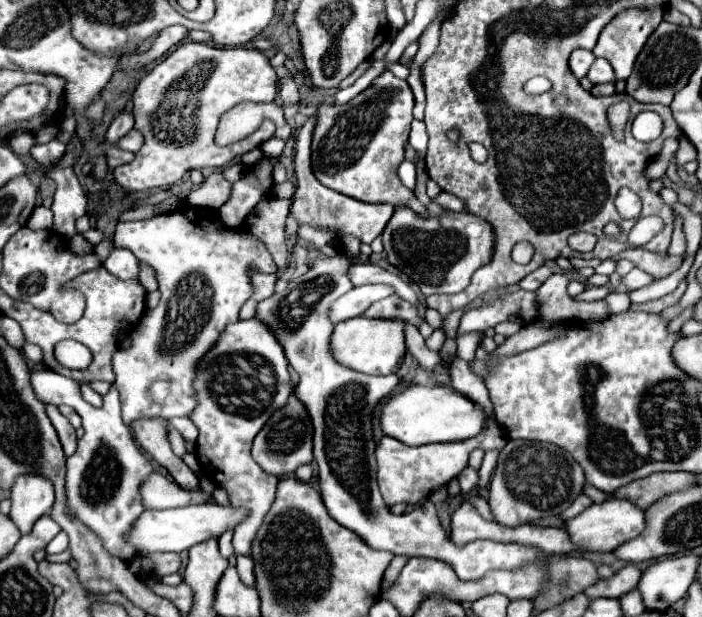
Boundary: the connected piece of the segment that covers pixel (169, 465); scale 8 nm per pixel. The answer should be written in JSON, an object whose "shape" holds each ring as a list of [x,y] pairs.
{"shape":[[[147,417],[147,419],[135,419],[131,423],[131,429],[135,433],[137,443],[161,465],[165,467],[173,479],[187,489],[199,487],[197,475],[183,463],[181,457],[177,457],[171,451],[167,431],[169,431],[169,421],[163,417]]]}

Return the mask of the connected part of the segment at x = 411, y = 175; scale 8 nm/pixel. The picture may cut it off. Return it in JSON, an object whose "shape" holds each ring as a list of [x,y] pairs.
{"shape":[[[403,161],[399,167],[399,179],[407,189],[415,189],[415,165],[411,161]]]}

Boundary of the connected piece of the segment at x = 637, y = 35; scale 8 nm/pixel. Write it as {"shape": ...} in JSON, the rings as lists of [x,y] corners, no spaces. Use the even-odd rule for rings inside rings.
{"shape":[[[623,11],[623,15],[617,15],[599,35],[599,41],[593,49],[595,57],[605,57],[611,67],[615,69],[617,79],[627,79],[635,67],[637,55],[643,49],[649,35],[655,31],[655,27],[661,23],[663,11]]]}

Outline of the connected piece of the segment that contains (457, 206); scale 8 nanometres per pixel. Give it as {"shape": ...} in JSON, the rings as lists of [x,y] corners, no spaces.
{"shape":[[[441,191],[441,193],[435,197],[435,201],[437,201],[441,207],[449,209],[449,211],[465,211],[465,209],[463,209],[463,201],[461,201],[459,197],[447,193],[447,191]]]}

